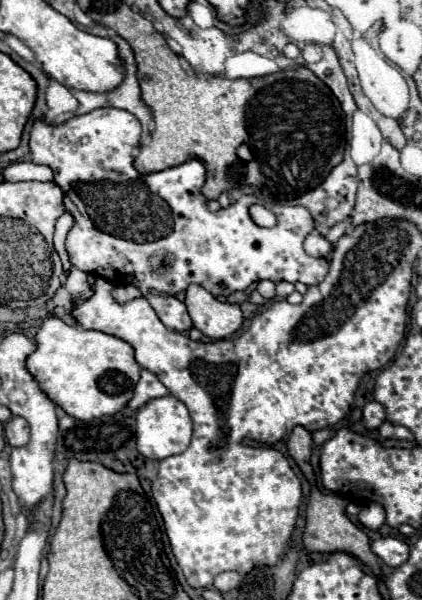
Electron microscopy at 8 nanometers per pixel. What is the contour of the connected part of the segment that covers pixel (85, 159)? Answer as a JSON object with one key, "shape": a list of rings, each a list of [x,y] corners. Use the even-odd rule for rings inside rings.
{"shape":[[[113,107],[77,115],[63,125],[51,125],[43,119],[33,121],[29,133],[31,159],[53,169],[55,183],[63,189],[65,195],[65,207],[75,217],[75,225],[67,233],[65,241],[69,259],[75,267],[91,275],[101,275],[113,285],[119,285],[119,281],[123,281],[139,287],[163,325],[181,333],[191,329],[191,317],[187,315],[187,309],[181,307],[181,301],[175,295],[181,295],[191,283],[199,283],[211,295],[219,297],[243,291],[251,283],[263,279],[269,279],[273,283],[301,281],[305,285],[319,285],[327,277],[329,261],[309,257],[303,251],[303,239],[307,237],[307,233],[313,231],[313,217],[309,209],[285,203],[265,203],[277,215],[277,225],[273,229],[257,227],[251,221],[249,205],[257,203],[255,195],[243,195],[227,209],[211,213],[207,209],[207,199],[201,193],[201,187],[205,183],[205,167],[197,159],[189,159],[183,165],[157,173],[139,175],[135,179],[135,167],[131,163],[133,149],[139,145],[139,137],[141,123],[137,121],[137,117]],[[219,283],[225,283],[227,289],[221,289]]]}

